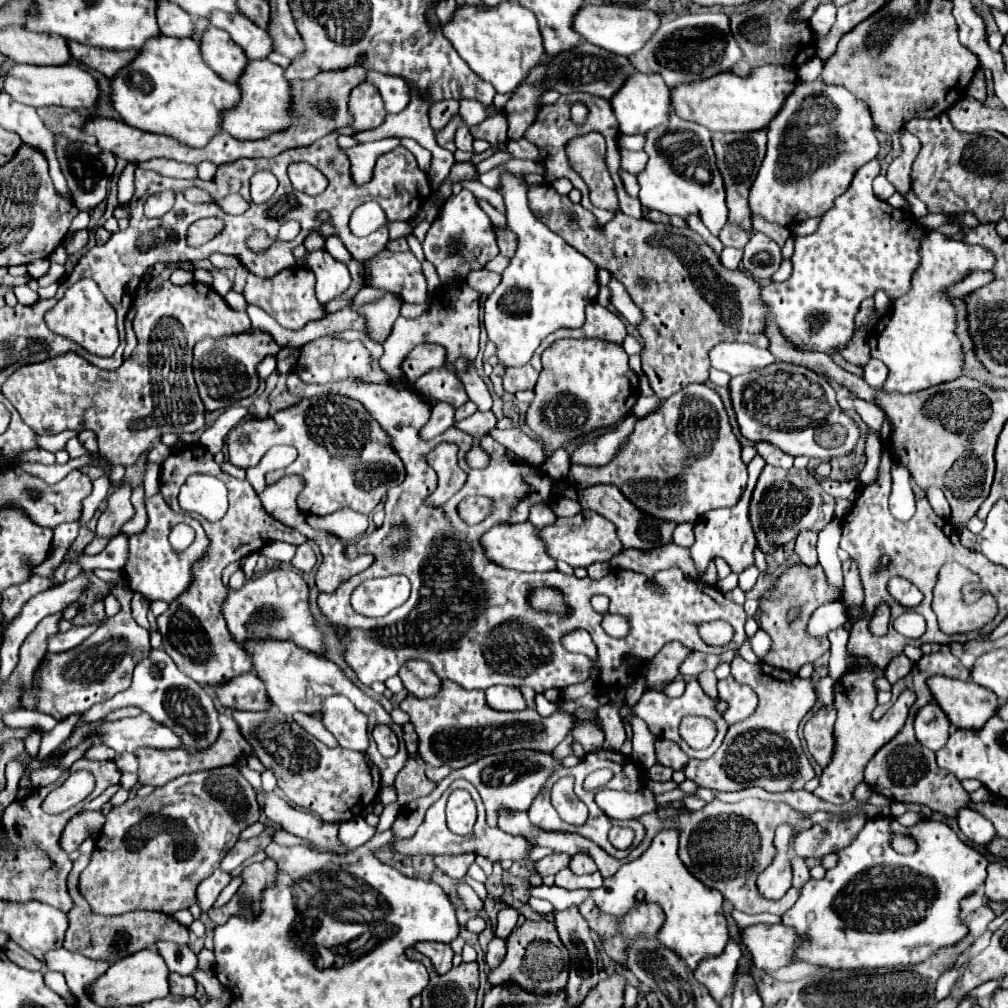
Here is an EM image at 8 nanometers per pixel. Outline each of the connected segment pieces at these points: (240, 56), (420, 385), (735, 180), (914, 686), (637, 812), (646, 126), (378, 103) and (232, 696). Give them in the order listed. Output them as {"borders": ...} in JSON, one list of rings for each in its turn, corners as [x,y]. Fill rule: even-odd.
{"borders":[[[[214,26],[204,32],[200,48],[206,64],[230,82],[238,82],[246,70],[246,64],[250,62],[244,50],[230,38],[230,34]]],[[[438,368],[438,370],[426,372],[424,376],[420,376],[416,380],[414,386],[422,396],[448,402],[456,408],[462,406],[464,402],[468,402],[466,390],[462,388],[462,380],[448,368]]],[[[766,130],[752,132],[752,134],[726,134],[726,132],[712,134],[712,146],[716,152],[718,170],[724,178],[724,186],[726,186],[726,206],[730,210],[728,222],[740,226],[748,236],[752,236],[754,228],[752,228],[750,206],[748,206],[748,196],[750,196],[748,190],[750,190],[750,184],[754,182],[754,176],[758,174],[758,168],[766,154]]],[[[942,648],[940,652],[936,654],[928,654],[928,656],[922,656],[914,668],[910,670],[908,676],[904,676],[900,682],[893,684],[891,693],[893,697],[884,705],[877,705],[879,713],[878,720],[893,706],[902,690],[914,690],[918,694],[918,700],[914,704],[914,712],[918,712],[920,706],[926,706],[932,702],[932,696],[930,696],[930,688],[926,688],[926,680],[930,676],[948,676],[948,678],[958,678],[958,680],[968,680],[970,672],[962,666],[962,662],[952,656],[952,652],[948,648]]],[[[604,788],[596,792],[596,804],[610,818],[616,818],[616,820],[630,820],[656,810],[654,794],[648,788],[642,788],[638,792],[616,792],[616,790]]],[[[638,72],[638,76],[630,76],[626,84],[610,98],[610,102],[622,134],[648,134],[656,126],[666,126],[670,120],[670,112],[674,112],[674,106],[670,104],[670,88],[658,74]]],[[[362,82],[360,86],[356,86],[350,92],[350,114],[354,118],[350,128],[354,130],[378,128],[386,118],[384,102],[378,88],[368,82]]],[[[254,672],[236,676],[234,680],[214,688],[222,706],[230,710],[246,710],[246,712],[264,712],[270,708],[270,698],[266,696],[266,686]]]]}

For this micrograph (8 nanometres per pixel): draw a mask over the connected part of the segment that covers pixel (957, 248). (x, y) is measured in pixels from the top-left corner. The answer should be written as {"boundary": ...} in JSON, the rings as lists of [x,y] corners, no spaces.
{"boundary":[[[938,230],[926,232],[926,236],[922,238],[920,256],[922,256],[922,264],[912,278],[910,292],[900,296],[898,300],[894,300],[892,308],[870,330],[868,344],[872,350],[872,358],[880,358],[890,370],[890,376],[882,386],[884,392],[902,392],[904,394],[904,390],[910,390],[910,392],[926,390],[930,386],[938,386],[942,382],[956,380],[956,378],[966,374],[962,342],[954,334],[954,330],[956,330],[956,308],[952,304],[952,298],[948,296],[948,288],[962,282],[974,270],[992,270],[994,268],[994,254],[990,250],[986,250],[982,246],[964,244],[962,240],[950,240],[944,234],[940,234]]]}

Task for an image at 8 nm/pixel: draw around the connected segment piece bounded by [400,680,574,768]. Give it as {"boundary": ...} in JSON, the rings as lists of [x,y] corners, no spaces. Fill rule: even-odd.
{"boundary":[[[446,680],[446,686],[432,698],[416,698],[408,694],[400,702],[400,708],[410,716],[420,738],[418,752],[430,766],[446,764],[450,768],[464,768],[482,756],[522,748],[552,752],[574,728],[574,716],[568,712],[556,712],[542,718],[530,708],[518,712],[492,710],[484,700],[484,692],[460,688],[450,680]]]}

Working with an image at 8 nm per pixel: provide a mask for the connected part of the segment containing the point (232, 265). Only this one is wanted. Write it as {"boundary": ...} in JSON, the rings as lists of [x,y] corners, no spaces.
{"boundary":[[[220,252],[212,254],[212,256],[210,256],[210,262],[212,262],[212,266],[218,268],[218,270],[236,270],[236,268],[240,266],[240,260],[238,260],[236,256],[220,254]]]}

